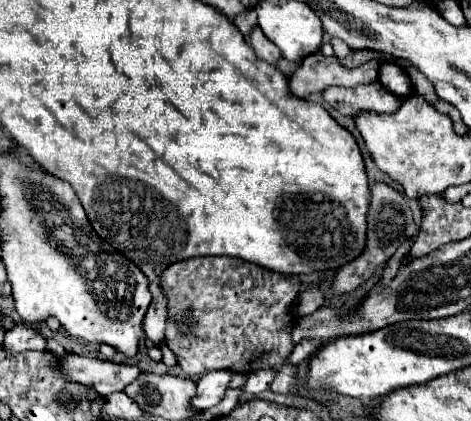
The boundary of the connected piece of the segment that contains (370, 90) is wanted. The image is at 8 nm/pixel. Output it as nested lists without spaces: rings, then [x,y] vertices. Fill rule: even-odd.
[[[378,80],[368,84],[358,84],[354,88],[328,86],[322,92],[322,96],[332,108],[340,110],[346,116],[354,116],[358,110],[368,110],[368,108],[378,108],[378,112],[394,112],[402,102],[392,92],[384,90],[384,86]]]

